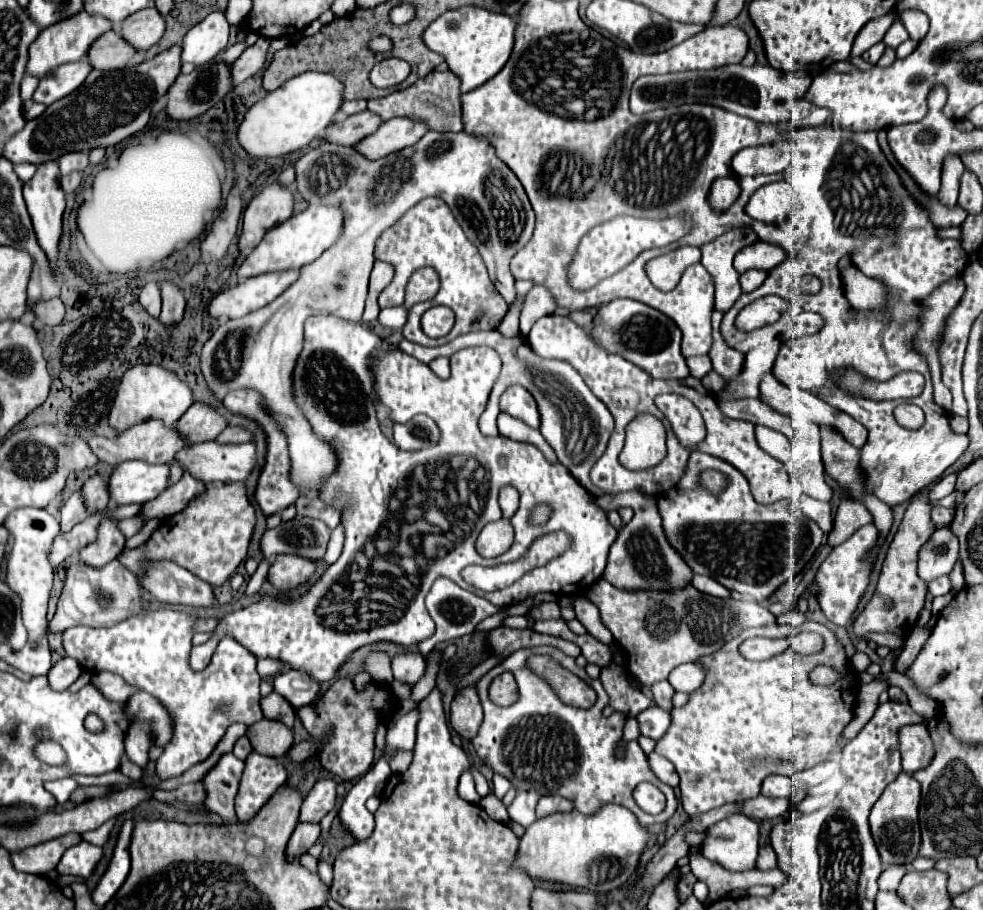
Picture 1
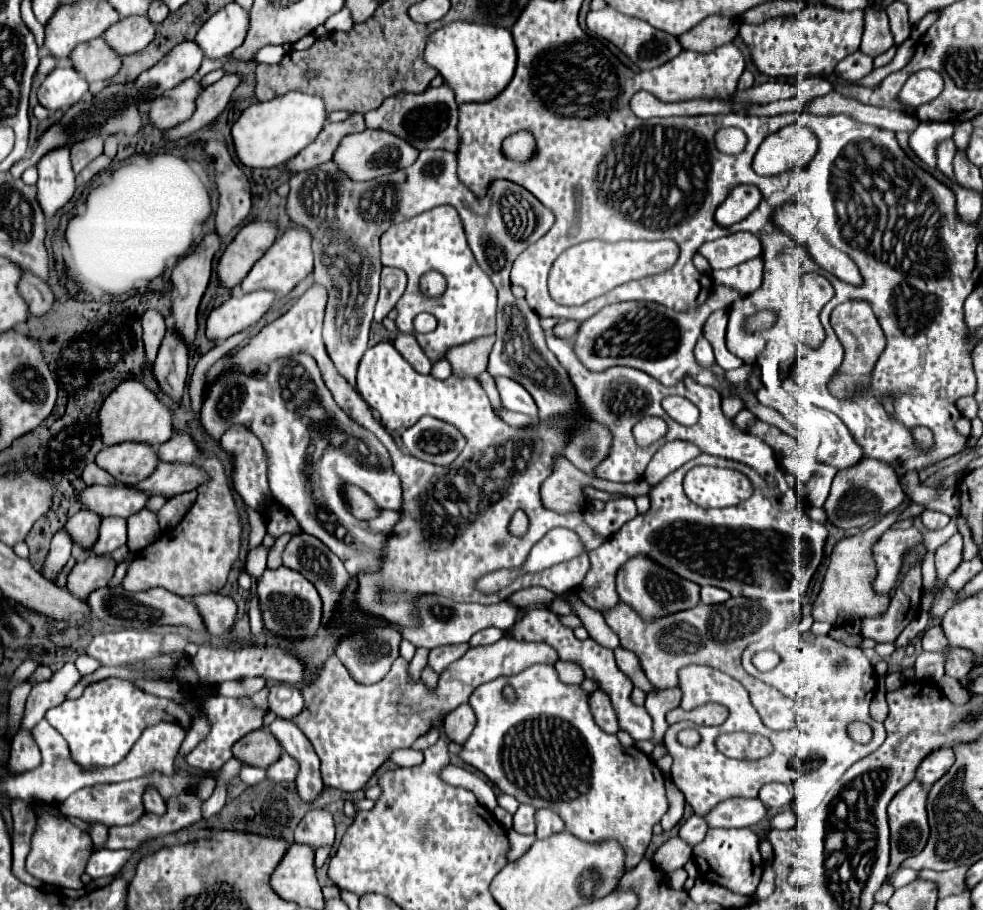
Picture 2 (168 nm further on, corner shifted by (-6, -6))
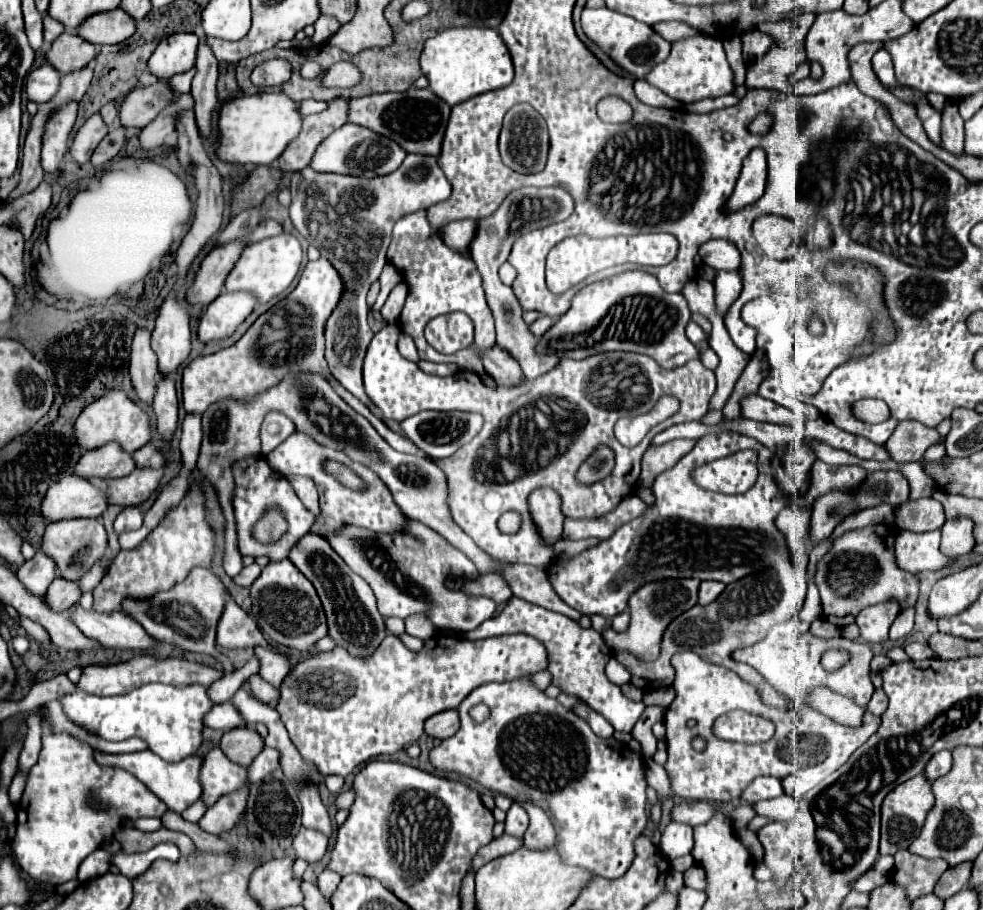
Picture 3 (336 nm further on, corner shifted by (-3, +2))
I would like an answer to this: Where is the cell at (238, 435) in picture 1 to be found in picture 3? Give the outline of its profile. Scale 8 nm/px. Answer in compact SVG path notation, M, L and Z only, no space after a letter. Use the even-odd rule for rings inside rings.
M193 481L181 505L171 509L161 519L161 525L157 525L157 529L153 529L139 547L119 551L107 575L93 589L93 607L97 611L121 611L117 609L117 605L121 605L121 597L151 597L157 589L171 589L185 581L193 567L211 567L213 557L215 531L205 521L205 491L201 483Z

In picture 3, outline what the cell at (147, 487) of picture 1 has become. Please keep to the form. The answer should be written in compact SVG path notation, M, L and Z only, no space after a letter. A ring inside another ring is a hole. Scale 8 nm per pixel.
M63 477L53 483L43 501L43 515L49 521L73 519L73 517L101 517L109 507L107 493L93 487L81 477Z

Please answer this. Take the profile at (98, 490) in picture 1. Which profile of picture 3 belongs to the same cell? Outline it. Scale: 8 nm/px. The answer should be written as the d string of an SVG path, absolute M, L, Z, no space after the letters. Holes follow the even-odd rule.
M61 519L47 525L41 549L57 561L57 575L75 581L81 579L89 571L89 567L105 555L107 533L101 519Z

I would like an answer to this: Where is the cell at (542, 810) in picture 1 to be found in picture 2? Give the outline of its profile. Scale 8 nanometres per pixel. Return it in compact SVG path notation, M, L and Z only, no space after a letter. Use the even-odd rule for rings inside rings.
M550 809L536 811L536 839L544 839L560 831L564 831L564 821L554 811Z

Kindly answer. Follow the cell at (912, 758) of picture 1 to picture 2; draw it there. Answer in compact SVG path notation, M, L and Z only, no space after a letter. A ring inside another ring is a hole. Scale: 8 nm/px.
M938 749L934 753L930 753L918 767L916 771L916 779L930 789L944 773L948 773L948 769L954 763L954 753L952 749Z

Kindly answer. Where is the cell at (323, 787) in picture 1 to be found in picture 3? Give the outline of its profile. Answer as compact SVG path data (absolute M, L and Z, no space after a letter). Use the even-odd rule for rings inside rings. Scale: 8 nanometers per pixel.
M301 827L297 831L297 835L293 837L293 849L295 849L295 855L301 857L301 859L307 859L309 863L317 863L325 851L327 851L327 837L317 831L317 829L307 829L307 827Z

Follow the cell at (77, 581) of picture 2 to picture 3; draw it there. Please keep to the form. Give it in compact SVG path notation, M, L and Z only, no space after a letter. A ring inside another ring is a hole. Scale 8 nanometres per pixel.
M57 577L45 593L45 599L49 601L49 607L57 609L57 611L67 609L69 605L77 603L79 597L81 597L79 581L69 581L69 579L63 579L63 577Z

